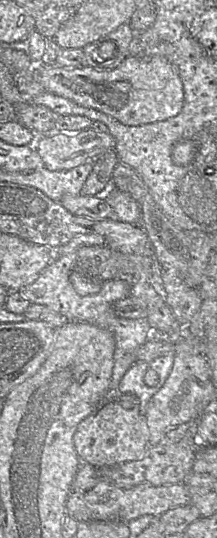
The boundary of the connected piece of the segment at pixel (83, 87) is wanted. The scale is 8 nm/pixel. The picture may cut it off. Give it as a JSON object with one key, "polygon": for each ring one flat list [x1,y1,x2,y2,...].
{"polygon":[[128,56,116,67,109,68,65,68,38,63,24,72,16,72,16,83,17,80,36,81,49,93,103,112,127,126,174,117,180,113,184,103,183,85,178,72,161,56]]}

